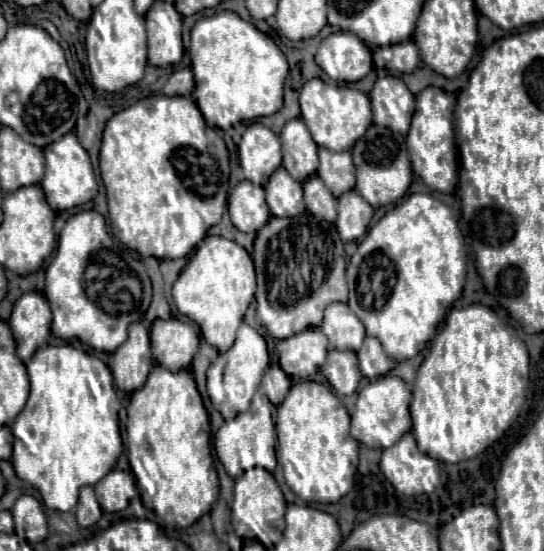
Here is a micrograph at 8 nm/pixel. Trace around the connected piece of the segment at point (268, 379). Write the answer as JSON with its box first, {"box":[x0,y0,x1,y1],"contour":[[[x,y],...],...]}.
{"box":[261,363,293,405],"contour":[[[273,363],[273,365],[269,365],[269,369],[263,375],[261,391],[269,397],[271,403],[279,405],[283,401],[283,397],[287,395],[287,391],[291,389],[291,385],[293,385],[291,377],[287,377],[287,373],[283,373],[283,369],[279,369],[277,363]]]}

